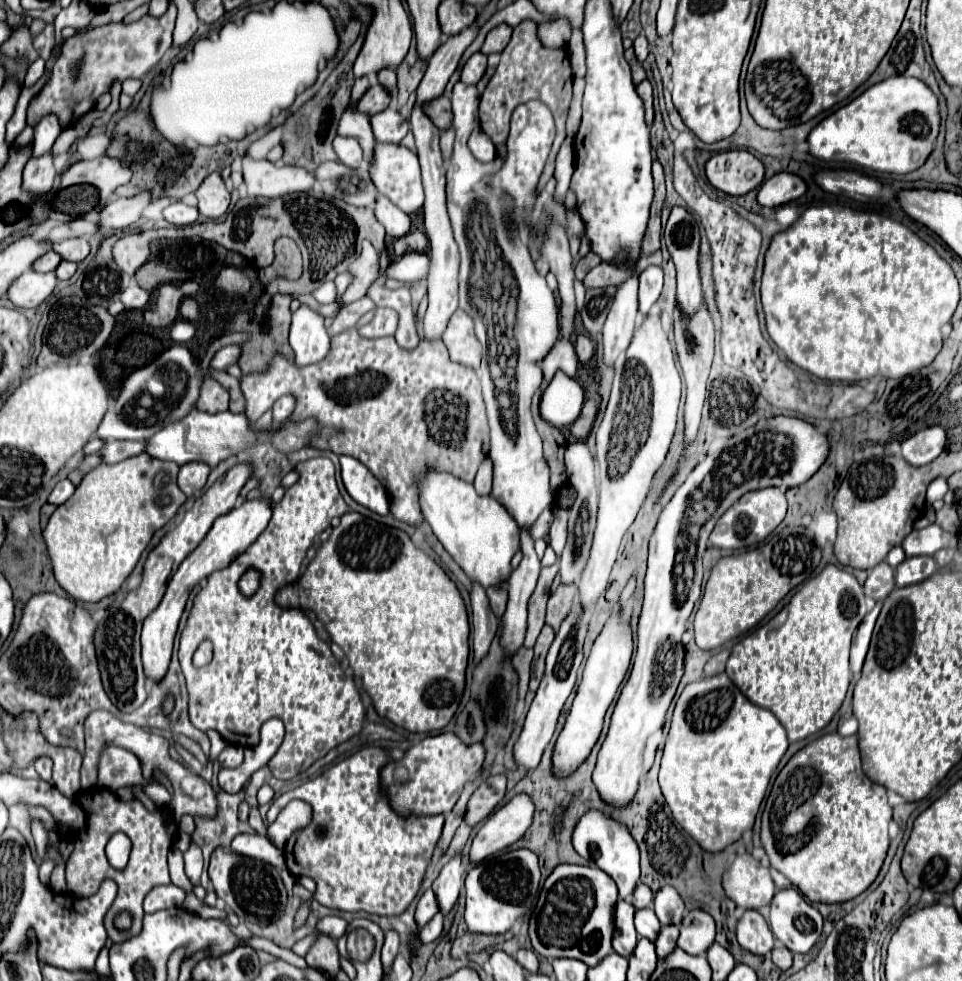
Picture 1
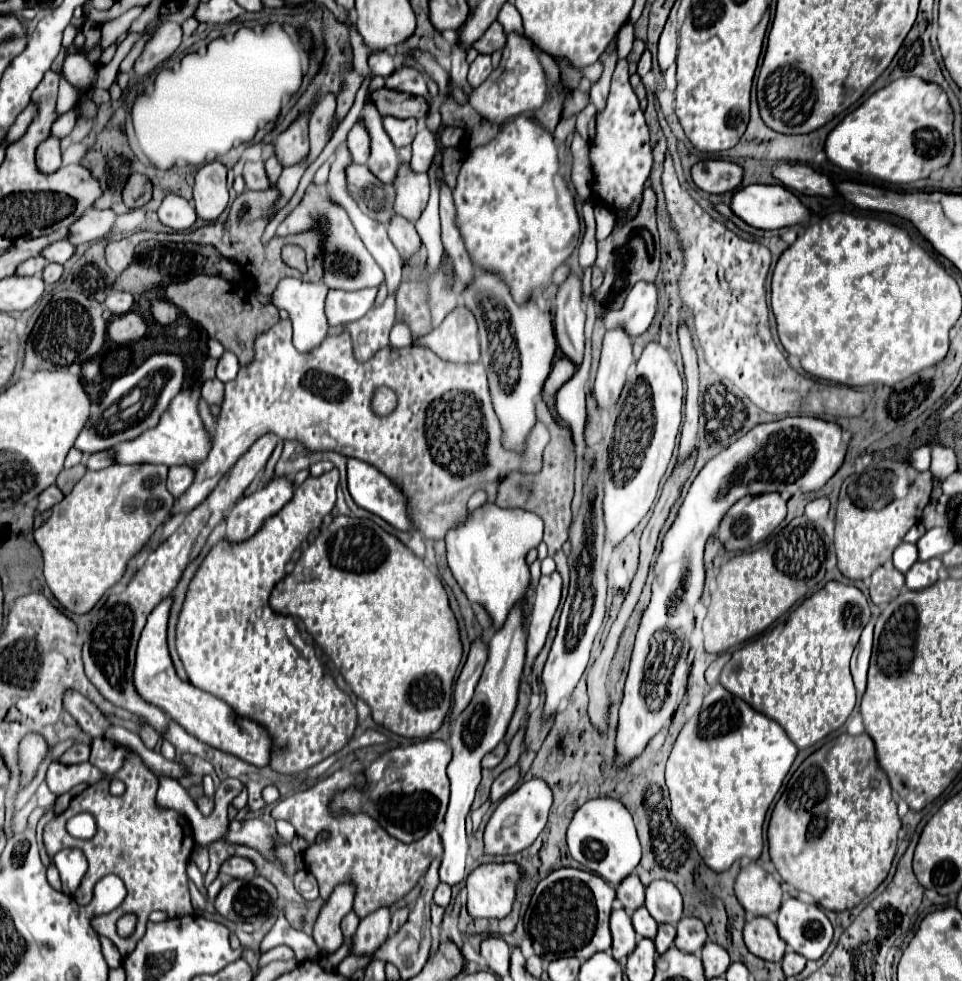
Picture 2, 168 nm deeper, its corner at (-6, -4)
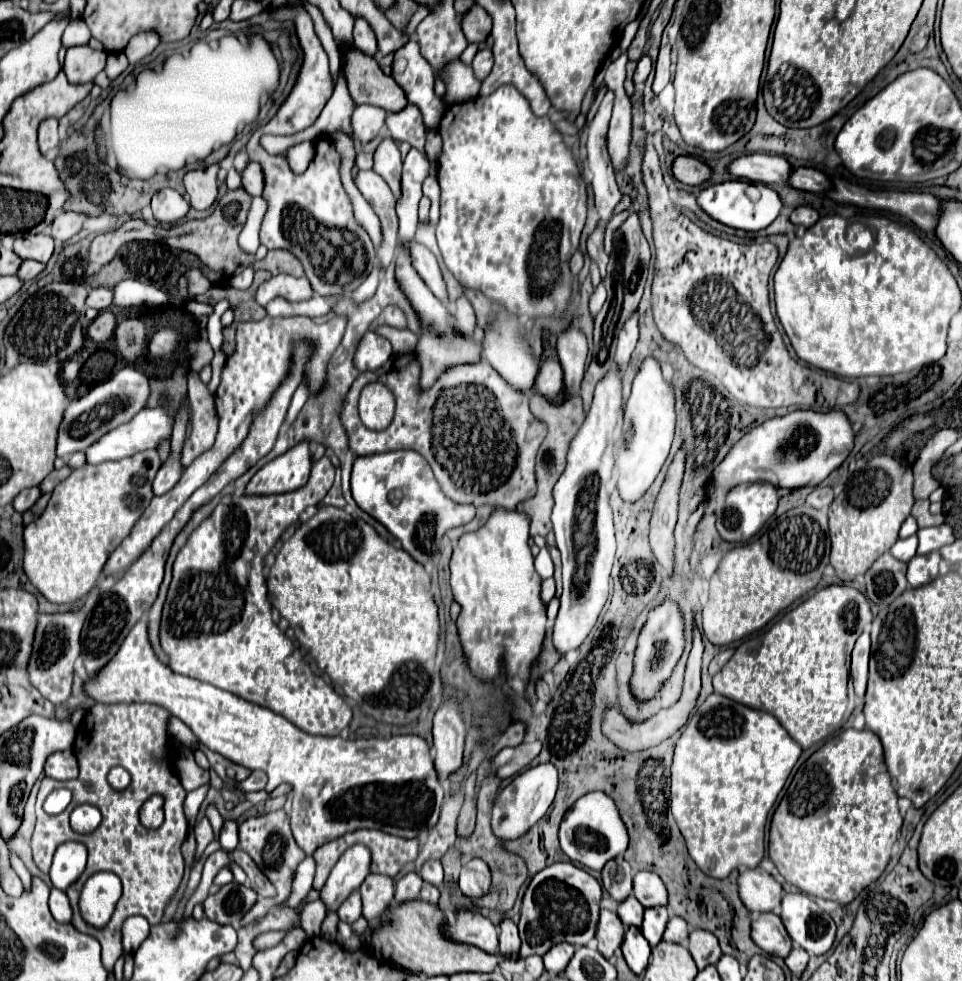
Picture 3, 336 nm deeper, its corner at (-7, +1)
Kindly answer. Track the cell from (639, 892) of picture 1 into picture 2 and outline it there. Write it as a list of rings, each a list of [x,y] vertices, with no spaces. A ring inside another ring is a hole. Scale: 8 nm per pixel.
[[[629,875],[619,887],[617,887],[617,899],[623,903],[625,911],[629,915],[633,915],[641,905],[643,905],[643,895],[645,895],[645,887],[639,881],[637,875]]]

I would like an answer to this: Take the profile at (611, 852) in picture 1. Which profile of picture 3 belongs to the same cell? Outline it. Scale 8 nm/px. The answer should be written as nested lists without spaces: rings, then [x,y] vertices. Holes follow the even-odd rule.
[[[588,792],[586,796],[578,798],[566,812],[558,836],[562,852],[572,862],[578,862],[596,872],[600,872],[608,860],[624,854],[624,850],[628,848],[626,826],[620,820],[614,800],[608,798],[604,792]]]

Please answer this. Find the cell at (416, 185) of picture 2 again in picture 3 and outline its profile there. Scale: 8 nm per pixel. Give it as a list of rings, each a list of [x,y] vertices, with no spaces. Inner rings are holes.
[[[428,176],[428,178],[424,180],[422,192],[424,192],[424,196],[428,196],[430,202],[432,202],[432,210],[430,210],[430,214],[438,214],[438,208],[436,208],[436,206],[438,206],[438,202],[440,202],[440,186],[438,186],[436,178]]]

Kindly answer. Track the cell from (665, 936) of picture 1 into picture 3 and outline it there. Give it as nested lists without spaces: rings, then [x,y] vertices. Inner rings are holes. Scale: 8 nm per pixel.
[[[654,906],[654,908],[644,908],[644,922],[640,926],[644,938],[650,942],[650,946],[656,946],[662,940],[662,934],[666,930],[670,914],[666,906]]]

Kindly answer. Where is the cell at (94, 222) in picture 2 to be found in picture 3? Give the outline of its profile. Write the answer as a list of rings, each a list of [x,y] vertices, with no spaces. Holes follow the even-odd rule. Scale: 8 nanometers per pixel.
[[[60,210],[60,214],[56,214],[56,218],[54,218],[54,226],[52,226],[52,234],[50,236],[54,240],[58,240],[58,242],[66,242],[70,236],[80,232],[84,220],[86,220],[84,214]]]

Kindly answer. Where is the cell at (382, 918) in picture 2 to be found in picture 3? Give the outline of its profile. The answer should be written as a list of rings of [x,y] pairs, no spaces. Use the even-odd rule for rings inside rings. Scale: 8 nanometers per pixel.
[[[368,874],[360,886],[360,894],[364,904],[364,918],[368,922],[378,920],[394,900],[394,880],[380,874]]]

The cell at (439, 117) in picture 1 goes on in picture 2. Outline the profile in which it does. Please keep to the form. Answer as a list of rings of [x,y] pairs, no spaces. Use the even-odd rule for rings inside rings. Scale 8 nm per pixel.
[[[385,87],[373,93],[373,101],[375,101],[381,115],[391,115],[391,117],[425,119],[427,111],[429,111],[429,103],[423,97],[399,93],[399,91],[389,91]]]

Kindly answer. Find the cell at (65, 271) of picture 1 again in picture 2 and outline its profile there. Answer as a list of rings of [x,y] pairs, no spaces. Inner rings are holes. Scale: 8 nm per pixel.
[[[49,263],[43,271],[45,283],[57,283],[61,277],[63,277],[63,265],[59,265],[59,263]]]

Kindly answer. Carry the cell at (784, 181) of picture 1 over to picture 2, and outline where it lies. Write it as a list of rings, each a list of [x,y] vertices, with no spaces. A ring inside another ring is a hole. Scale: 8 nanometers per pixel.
[[[747,185],[733,195],[731,209],[745,223],[757,229],[781,229],[795,223],[805,223],[809,217],[809,211],[801,205],[801,201],[783,185]]]

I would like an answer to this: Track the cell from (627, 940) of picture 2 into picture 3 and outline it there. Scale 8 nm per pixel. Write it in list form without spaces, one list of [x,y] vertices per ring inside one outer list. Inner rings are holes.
[[[600,910],[600,922],[596,930],[596,940],[598,940],[598,952],[604,958],[612,958],[612,954],[620,948],[624,940],[624,926],[618,918],[618,914],[610,910]]]

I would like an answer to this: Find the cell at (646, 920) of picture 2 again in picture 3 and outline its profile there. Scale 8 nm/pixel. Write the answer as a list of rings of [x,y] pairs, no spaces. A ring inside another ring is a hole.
[[[628,896],[624,902],[620,902],[618,910],[616,910],[616,914],[620,916],[624,928],[640,926],[642,924],[642,912],[644,912],[644,908],[640,906],[640,902],[634,896]]]

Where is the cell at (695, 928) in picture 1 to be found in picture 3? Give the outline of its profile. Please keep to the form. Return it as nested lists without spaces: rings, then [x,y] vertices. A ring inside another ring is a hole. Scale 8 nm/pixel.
[[[672,916],[672,918],[668,920],[668,926],[666,926],[666,930],[664,930],[662,940],[666,940],[666,942],[676,942],[676,944],[686,946],[686,944],[688,944],[688,924],[686,924],[680,916]]]

